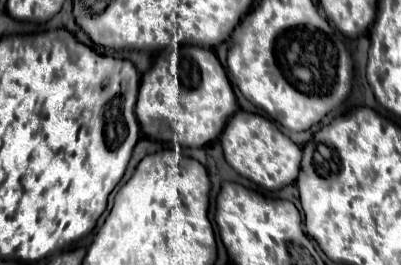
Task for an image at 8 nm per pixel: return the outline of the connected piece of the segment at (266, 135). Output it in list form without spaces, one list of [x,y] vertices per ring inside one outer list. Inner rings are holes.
[[[242,109],[236,111],[226,123],[220,135],[220,143],[224,149],[224,157],[232,169],[270,191],[278,191],[284,185],[294,183],[298,177],[302,155],[300,147],[290,137],[286,137],[276,127],[276,123],[258,113],[248,113]]]

